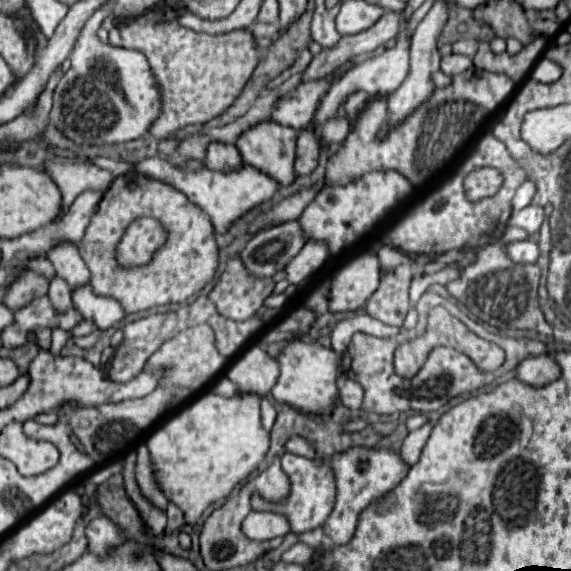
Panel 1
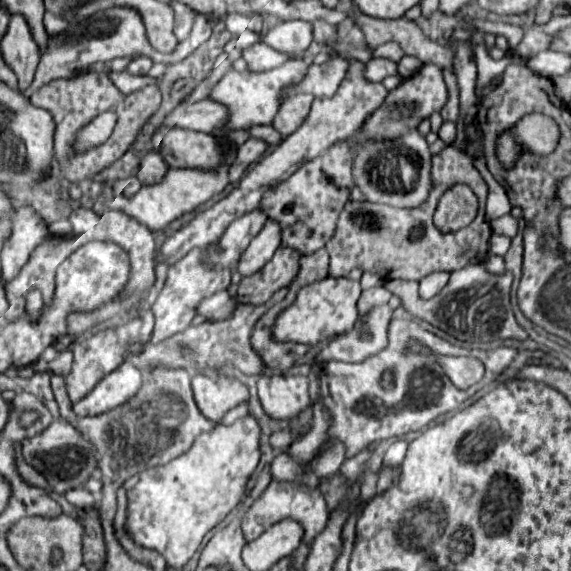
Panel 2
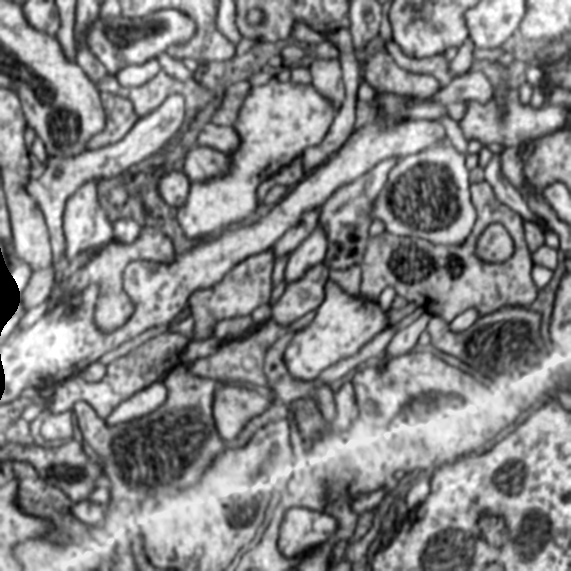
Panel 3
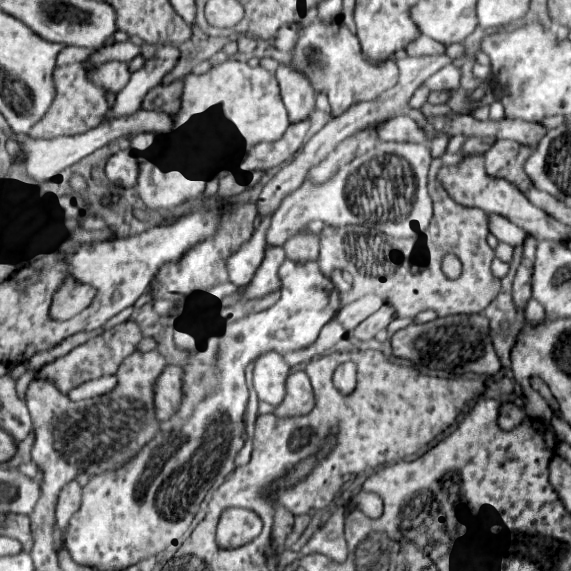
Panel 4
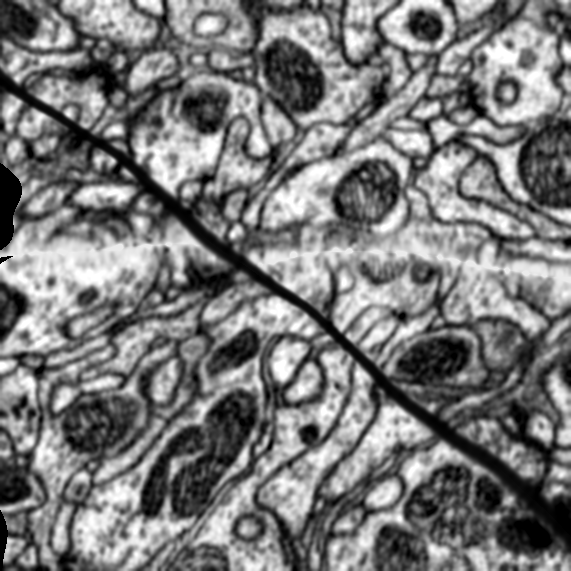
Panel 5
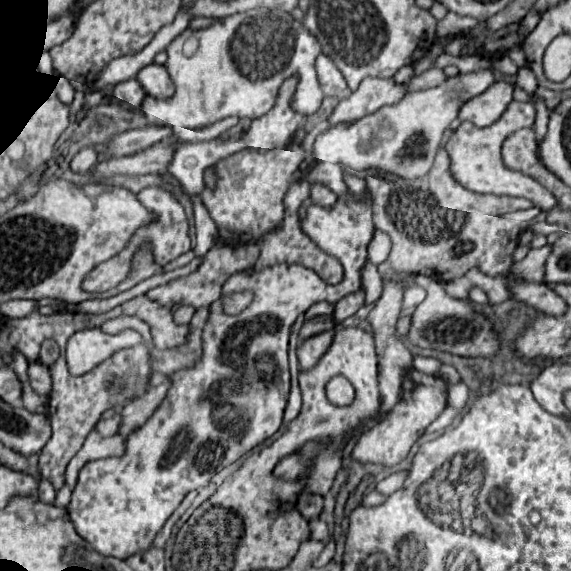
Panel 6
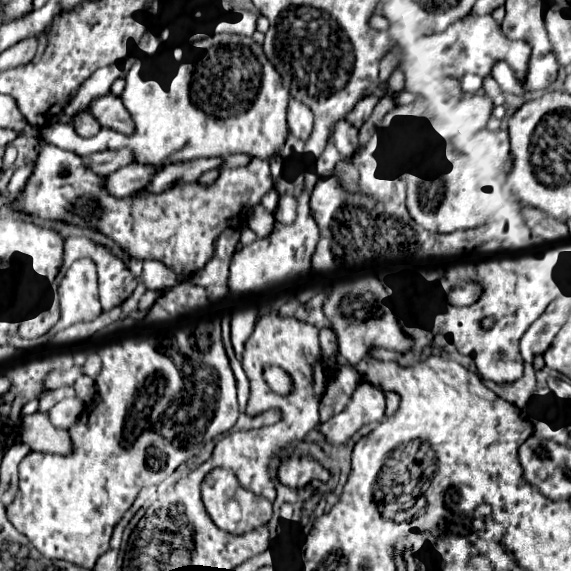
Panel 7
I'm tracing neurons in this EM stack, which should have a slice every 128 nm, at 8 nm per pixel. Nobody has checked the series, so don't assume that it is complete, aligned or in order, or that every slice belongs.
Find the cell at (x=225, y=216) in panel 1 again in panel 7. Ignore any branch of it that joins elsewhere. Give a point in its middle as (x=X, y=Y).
(x=210, y=96)

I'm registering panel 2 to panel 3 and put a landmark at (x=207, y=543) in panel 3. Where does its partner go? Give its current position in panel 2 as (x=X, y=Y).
(x=174, y=528)

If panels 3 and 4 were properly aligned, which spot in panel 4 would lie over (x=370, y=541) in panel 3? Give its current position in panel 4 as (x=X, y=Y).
(x=307, y=536)

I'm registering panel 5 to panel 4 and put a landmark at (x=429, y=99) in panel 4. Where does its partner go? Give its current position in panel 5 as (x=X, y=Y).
(x=413, y=107)

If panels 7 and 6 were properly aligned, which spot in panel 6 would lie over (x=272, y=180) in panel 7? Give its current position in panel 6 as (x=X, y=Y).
(x=298, y=136)

